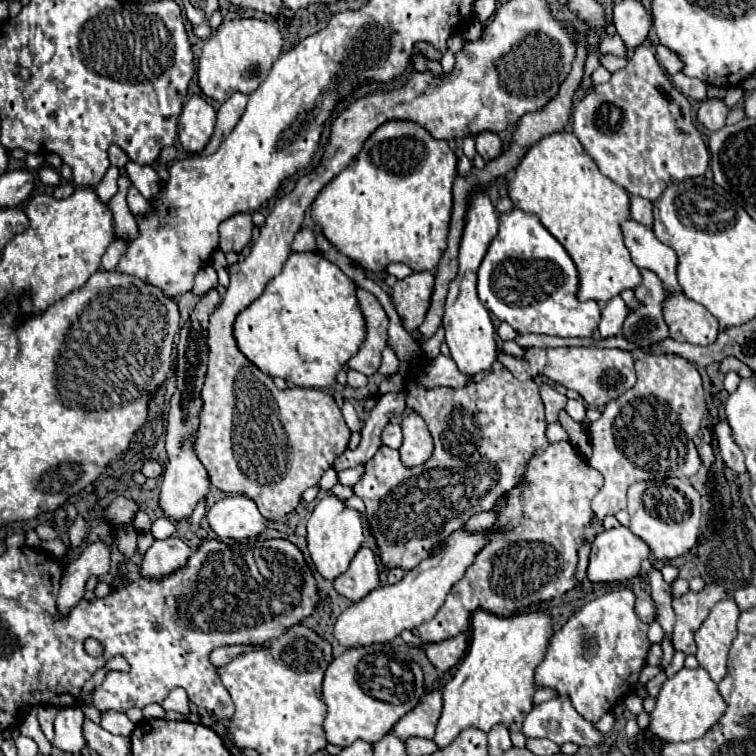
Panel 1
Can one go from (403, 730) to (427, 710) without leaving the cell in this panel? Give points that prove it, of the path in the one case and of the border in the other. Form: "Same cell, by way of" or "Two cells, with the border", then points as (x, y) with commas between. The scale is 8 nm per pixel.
Same cell, by way of (418, 720)

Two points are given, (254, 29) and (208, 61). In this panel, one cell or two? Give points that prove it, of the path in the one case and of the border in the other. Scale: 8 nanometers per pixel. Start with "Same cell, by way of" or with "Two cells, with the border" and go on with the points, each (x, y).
Same cell, by way of (235, 58)

